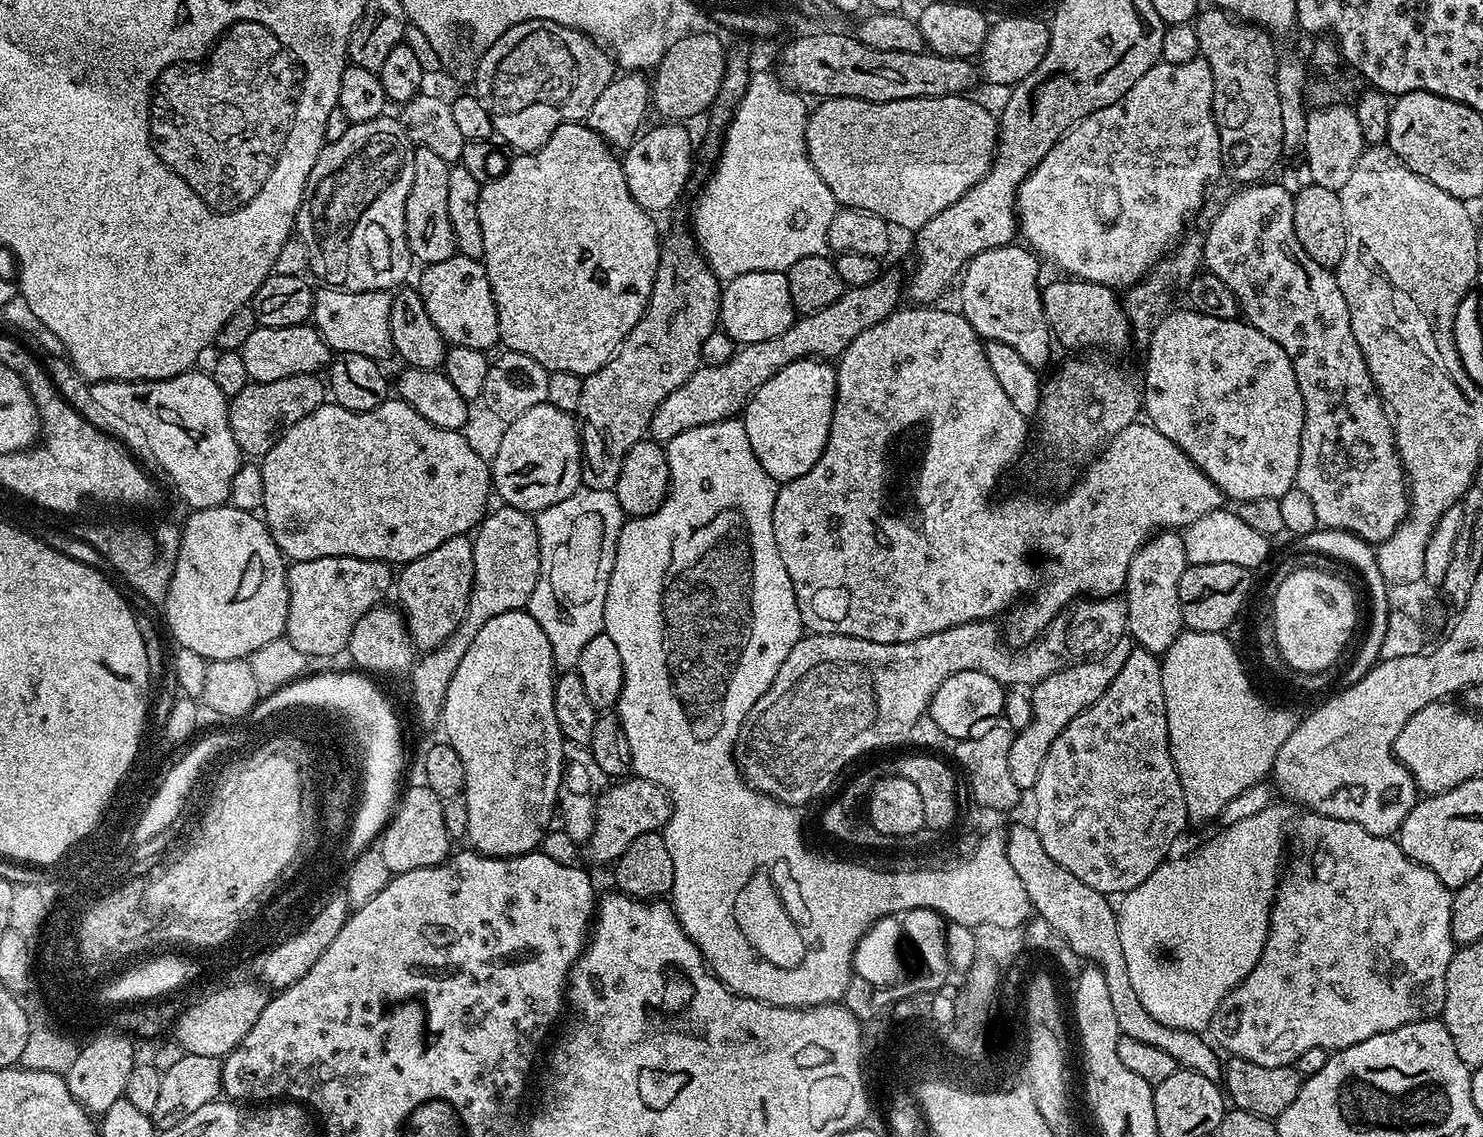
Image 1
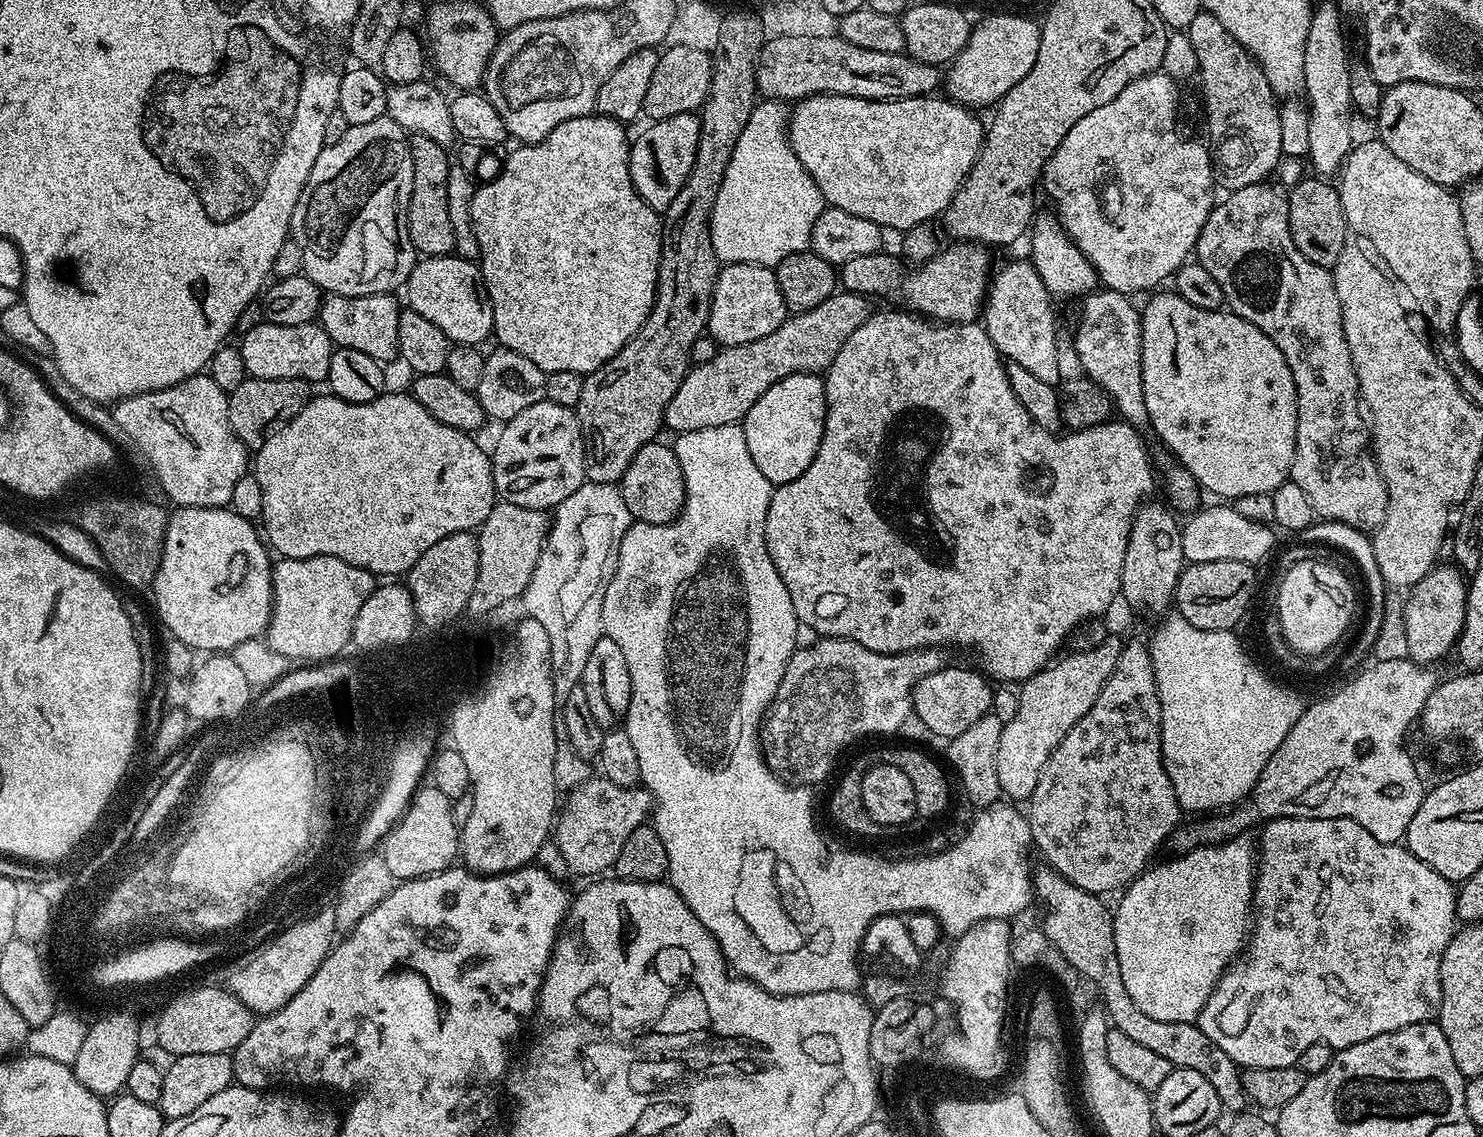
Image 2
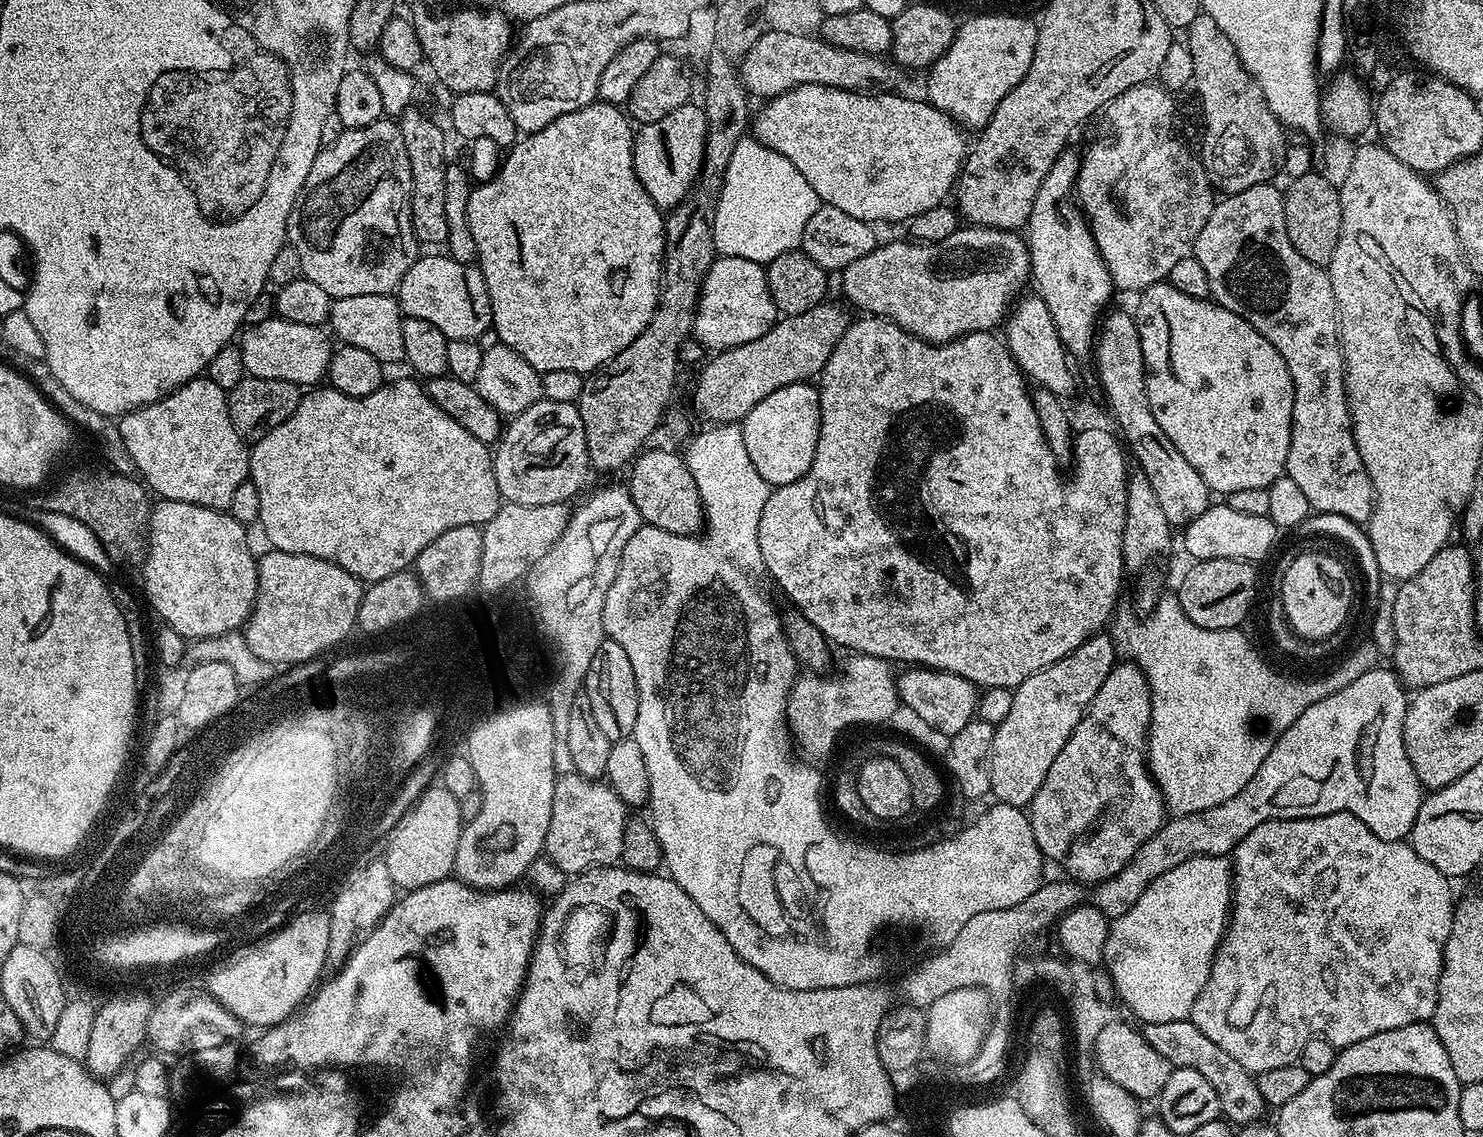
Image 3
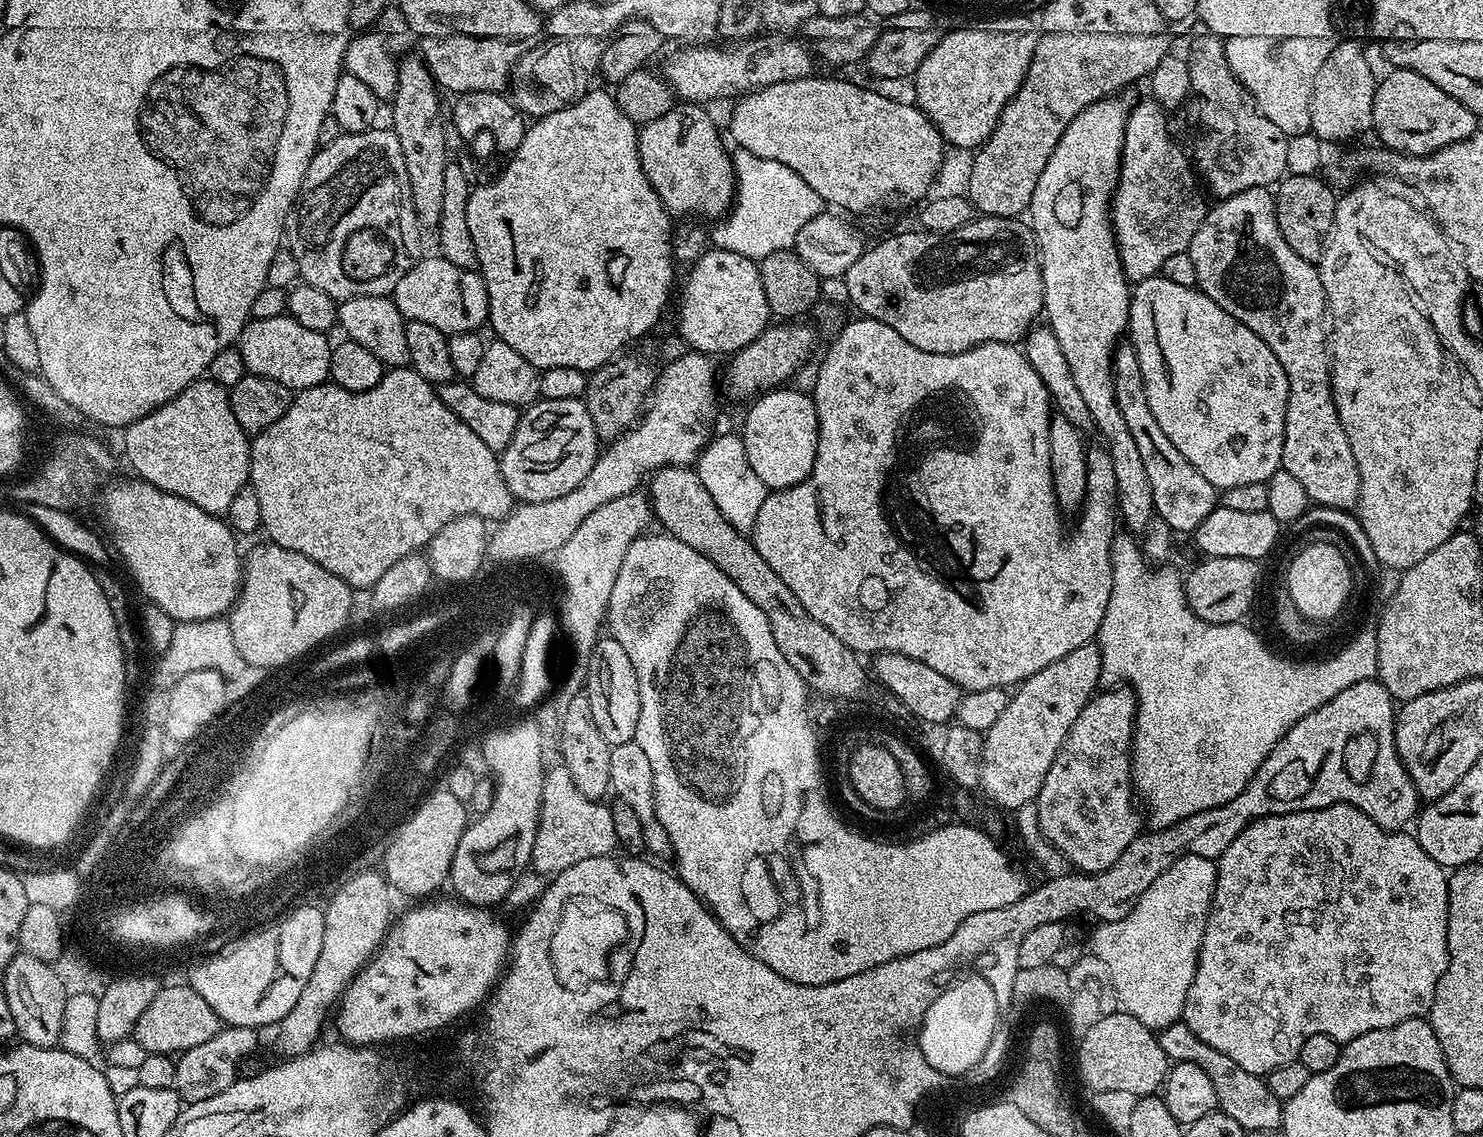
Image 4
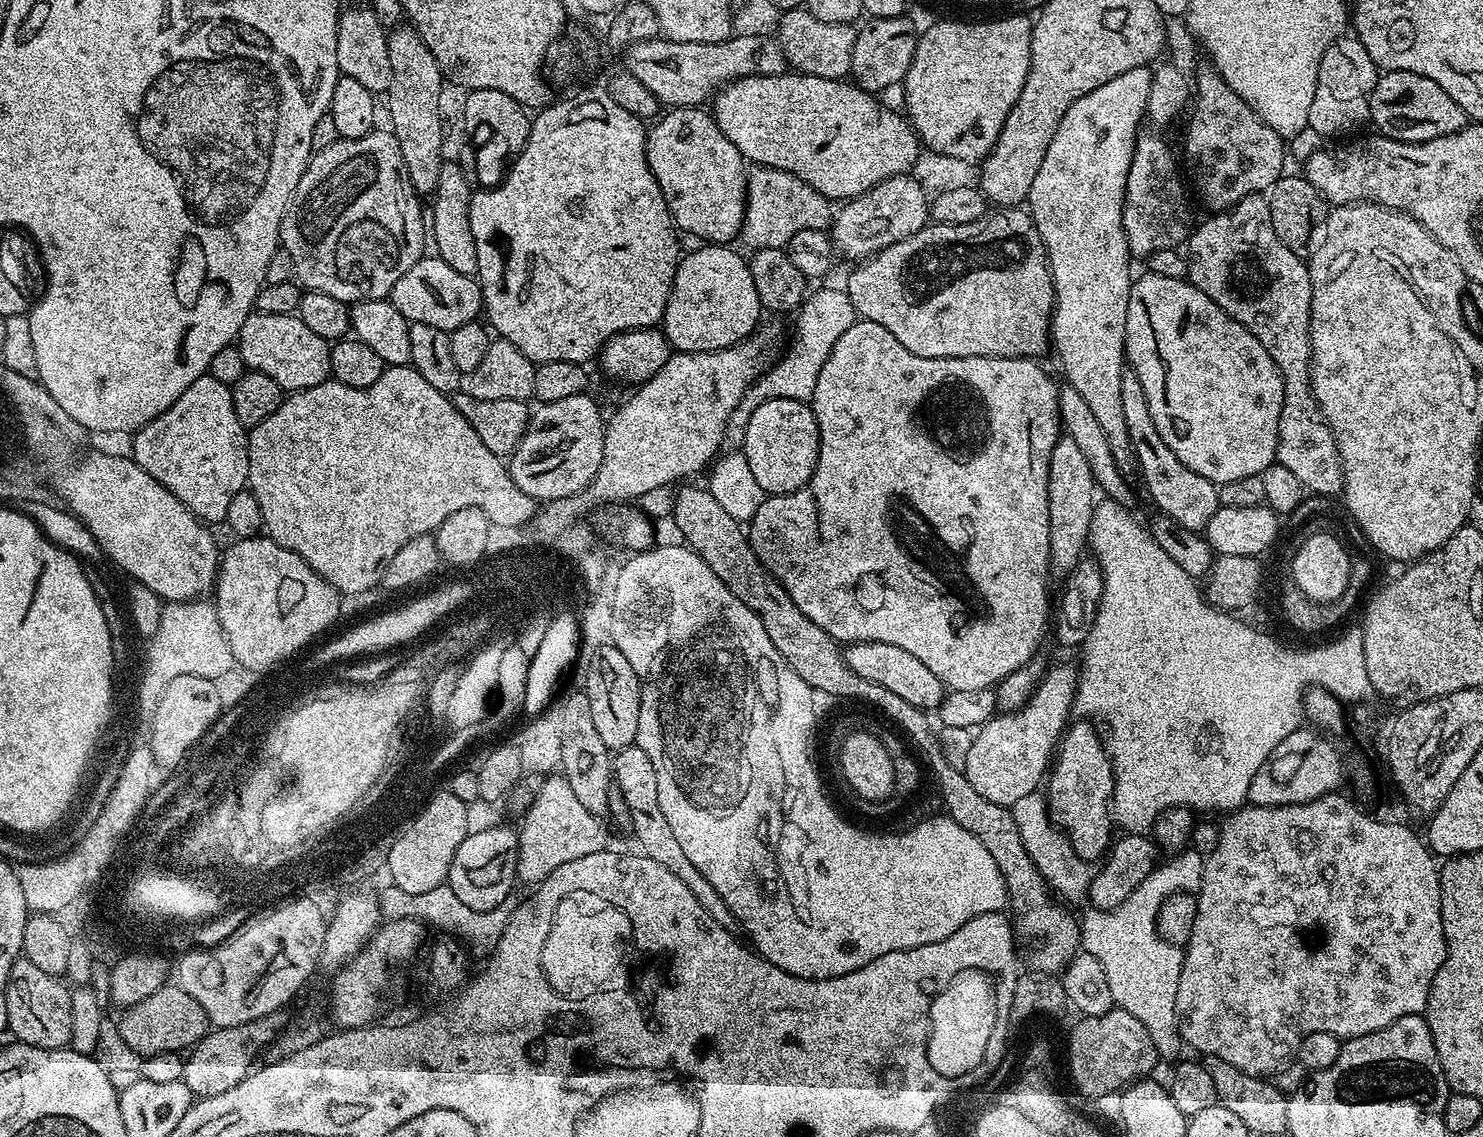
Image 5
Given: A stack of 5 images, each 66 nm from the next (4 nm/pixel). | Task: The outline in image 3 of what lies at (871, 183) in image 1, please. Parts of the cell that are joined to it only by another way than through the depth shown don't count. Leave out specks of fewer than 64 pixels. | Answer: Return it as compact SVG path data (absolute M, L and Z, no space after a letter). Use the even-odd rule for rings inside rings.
M813 84L798 86L794 90L786 90L781 96L771 97L765 103L768 105L757 116L755 113L750 128L755 139L761 140L770 150L782 154L782 158L788 159L797 168L798 174L802 174L802 178L806 178L806 182L810 182L810 186L814 186L814 194L818 194L821 205L829 204L838 210L843 210L845 214L850 214L850 218L858 218L869 222L877 222L876 220L903 220L903 222L909 222L916 215L943 205L949 199L950 193L953 191L960 175L960 169L966 159L965 133L956 121L950 119L942 110L938 110L934 105L928 103L927 99L911 100L908 96L896 95L847 92L841 88L814 86Z

